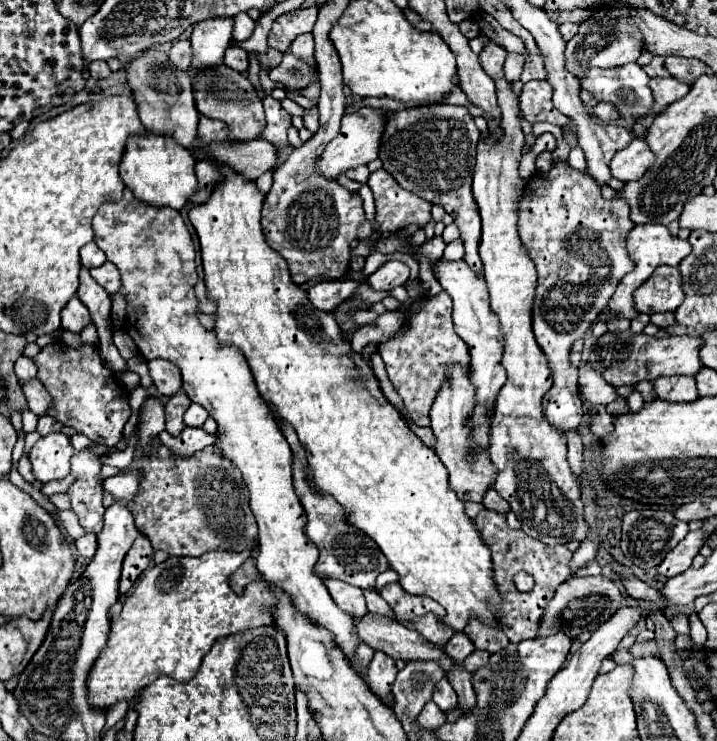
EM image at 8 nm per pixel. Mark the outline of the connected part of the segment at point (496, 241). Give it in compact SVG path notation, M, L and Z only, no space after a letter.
M487 43L483 51L479 53L483 69L495 79L499 87L499 107L501 107L501 129L503 139L497 141L493 137L479 141L477 147L475 173L473 173L473 197L479 205L481 219L483 219L483 235L479 243L479 255L483 261L483 277L489 289L491 297L491 311L499 317L501 333L503 333L503 367L507 371L507 381L501 387L497 401L495 401L495 413L491 417L491 437L489 437L489 453L491 463L497 469L495 489L503 499L509 501L513 513L517 515L521 529L543 541L545 545L565 545L569 541L583 539L583 531L587 525L583 523L583 505L579 503L579 483L575 483L575 477L571 475L571 469L567 467L567 447L565 447L565 435L561 431L551 429L551 425L543 419L541 411L541 399L553 385L553 375L549 369L549 361L541 347L537 345L533 331L531 331L531 303L535 295L535 265L531 259L527 259L527 251L523 251L523 243L517 235L517 211L515 211L515 199L519 199L519 159L523 153L523 131L517 119L517 97L511 91L511 85L503 77L503 61L507 51L495 43Z

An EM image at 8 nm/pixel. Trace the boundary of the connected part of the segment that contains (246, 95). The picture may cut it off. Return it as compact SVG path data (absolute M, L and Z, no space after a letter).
M221 65L215 71L207 71L207 75L199 79L199 87L193 87L193 89L195 89L195 105L201 111L201 115L225 121L231 129L231 135L229 135L231 139L247 141L247 139L259 137L259 131L263 129L263 105L253 85L247 81L247 77Z

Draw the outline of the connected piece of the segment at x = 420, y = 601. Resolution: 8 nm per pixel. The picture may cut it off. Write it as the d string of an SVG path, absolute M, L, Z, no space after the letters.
M397 583L385 585L381 597L391 605L399 623L419 631L425 639L431 639L431 643L439 643L439 647L443 647L443 643L451 639L453 631L435 619L435 615L443 615L443 607L433 599L427 599L425 595L407 595Z

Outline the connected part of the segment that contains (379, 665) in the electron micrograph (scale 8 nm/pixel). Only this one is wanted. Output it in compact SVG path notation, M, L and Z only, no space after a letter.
M375 651L367 669L367 679L371 679L371 687L375 687L375 691L391 691L395 675L397 675L395 661L387 653Z

